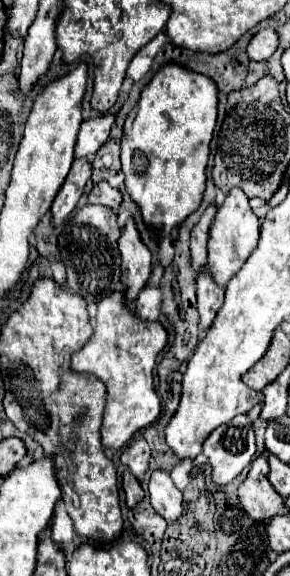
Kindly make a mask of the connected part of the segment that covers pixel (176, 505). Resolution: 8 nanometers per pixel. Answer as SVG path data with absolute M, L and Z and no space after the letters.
M158 469L150 477L150 505L166 519L166 523L174 523L184 513L182 493L176 489L166 471Z

